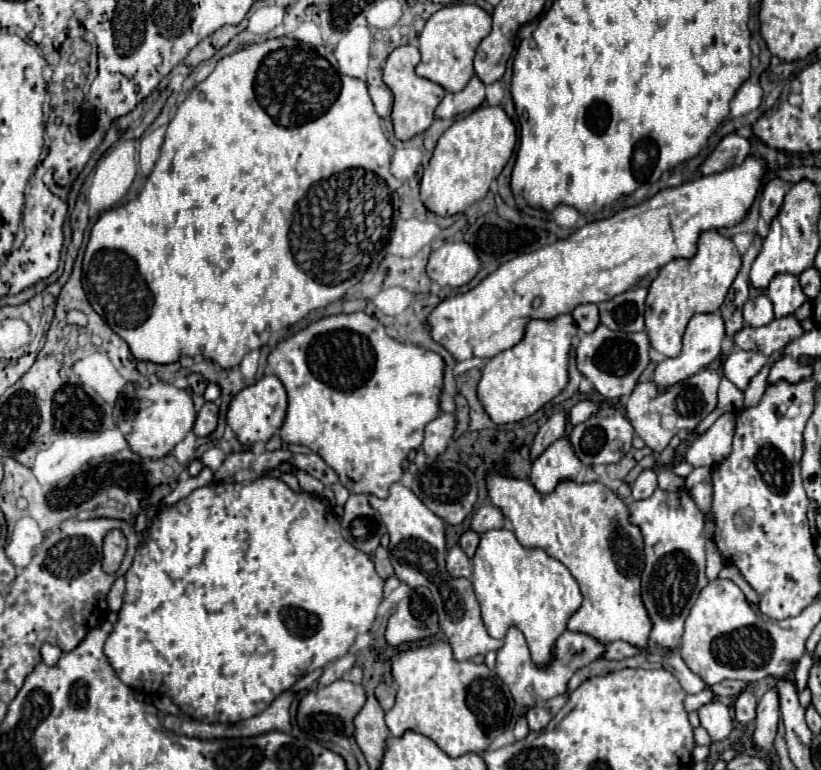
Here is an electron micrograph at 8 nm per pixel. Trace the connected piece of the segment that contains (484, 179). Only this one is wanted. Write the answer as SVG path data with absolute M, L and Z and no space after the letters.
M482 106L456 120L438 140L420 182L422 204L438 216L454 216L482 200L516 146L516 126L500 106Z

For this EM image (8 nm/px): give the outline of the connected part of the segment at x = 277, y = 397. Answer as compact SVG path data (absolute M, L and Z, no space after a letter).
M264 376L256 384L244 388L242 392L238 392L234 396L234 400L230 402L230 408L228 408L226 422L244 446L252 446L254 442L260 442L260 440L268 442L284 424L286 406L288 406L288 402L286 402L284 384L276 376Z

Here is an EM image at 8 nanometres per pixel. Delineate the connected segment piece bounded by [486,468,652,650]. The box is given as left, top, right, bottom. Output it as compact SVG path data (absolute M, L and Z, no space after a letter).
M500 468L486 480L488 494L510 520L516 538L526 548L542 548L560 560L580 584L584 602L570 618L568 630L582 632L610 644L616 640L636 648L648 648L652 622L640 596L640 574L644 570L644 544L638 526L628 522L628 506L598 482L560 482L552 494L540 494L526 480L512 480Z

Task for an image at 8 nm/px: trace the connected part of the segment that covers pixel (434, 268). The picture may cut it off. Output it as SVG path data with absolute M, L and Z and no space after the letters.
M446 242L430 254L428 276L440 286L460 288L468 284L480 270L474 248L466 242Z

